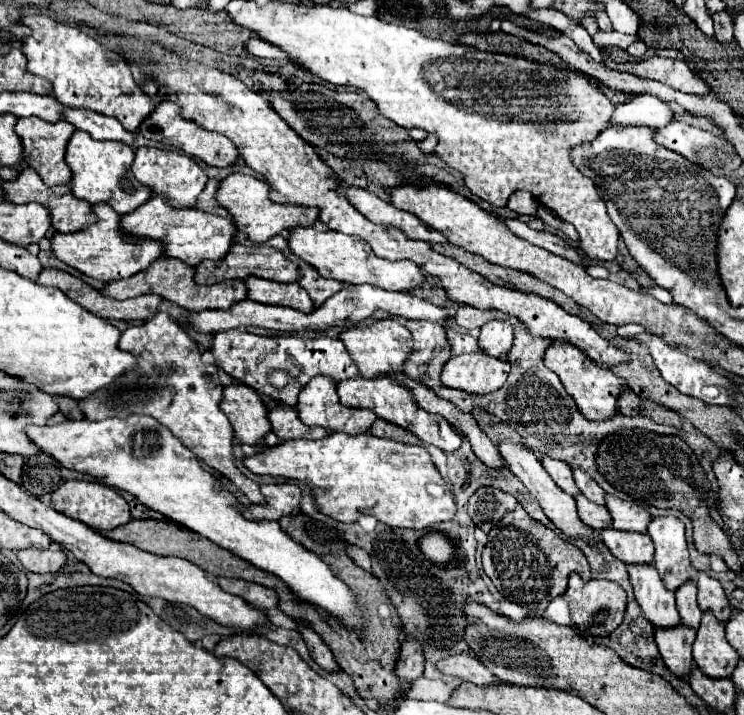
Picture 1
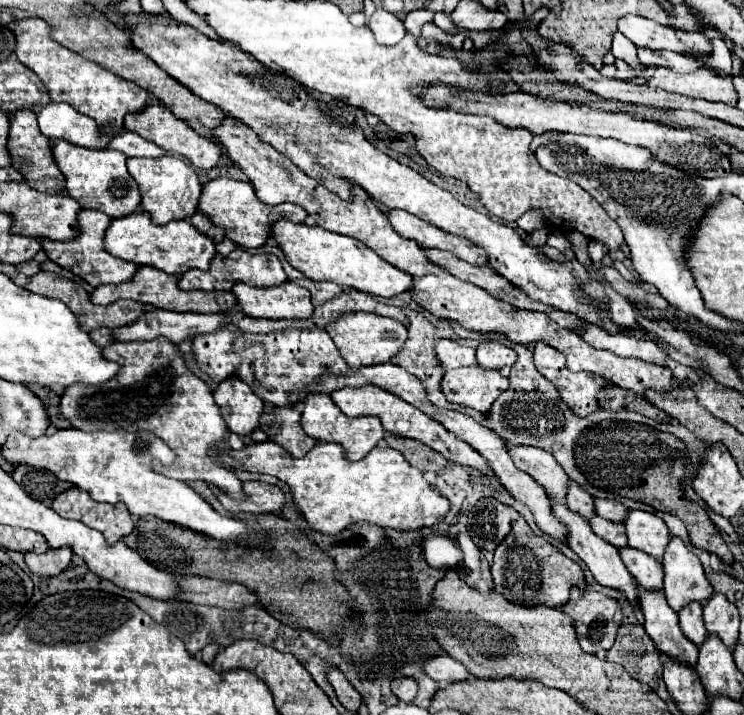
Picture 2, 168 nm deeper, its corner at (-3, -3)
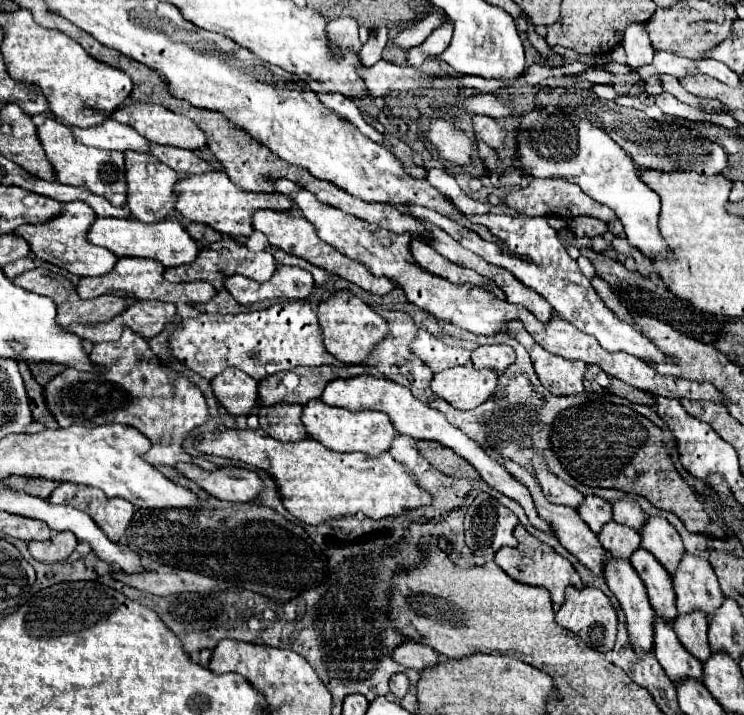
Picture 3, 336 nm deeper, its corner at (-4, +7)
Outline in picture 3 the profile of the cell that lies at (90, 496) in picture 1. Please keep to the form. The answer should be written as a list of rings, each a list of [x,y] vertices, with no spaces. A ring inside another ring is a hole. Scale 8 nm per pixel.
[[[60,482],[48,500],[52,504],[68,504],[86,512],[112,542],[118,542],[122,538],[134,512],[132,504],[124,498],[106,498],[98,488],[72,482]]]

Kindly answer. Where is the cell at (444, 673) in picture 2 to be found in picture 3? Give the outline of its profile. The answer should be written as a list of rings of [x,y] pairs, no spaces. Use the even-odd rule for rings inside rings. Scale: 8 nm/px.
[[[408,640],[406,644],[400,644],[394,650],[394,660],[406,668],[414,668],[418,672],[422,672],[424,668],[430,668],[434,664],[438,664],[442,658],[440,654],[436,654],[430,646],[426,644],[418,644],[414,640]]]

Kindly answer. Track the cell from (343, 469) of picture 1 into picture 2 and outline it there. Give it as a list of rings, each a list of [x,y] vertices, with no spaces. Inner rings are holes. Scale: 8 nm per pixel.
[[[267,440],[249,444],[243,450],[217,450],[217,456],[233,470],[269,474],[285,482],[291,488],[295,510],[307,520],[311,530],[327,536],[335,536],[361,520],[379,528],[419,530],[441,522],[449,512],[449,500],[435,492],[425,482],[423,472],[413,468],[393,448],[375,448],[369,456],[349,462],[343,458],[339,444],[317,442],[303,458],[289,458],[281,446]]]

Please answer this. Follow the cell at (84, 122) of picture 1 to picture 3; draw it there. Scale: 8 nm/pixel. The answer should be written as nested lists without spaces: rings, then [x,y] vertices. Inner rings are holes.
[[[150,144],[150,154],[156,156],[160,162],[168,164],[172,170],[182,172],[182,174],[202,174],[202,172],[212,170],[212,166],[206,160],[198,158],[192,150]]]

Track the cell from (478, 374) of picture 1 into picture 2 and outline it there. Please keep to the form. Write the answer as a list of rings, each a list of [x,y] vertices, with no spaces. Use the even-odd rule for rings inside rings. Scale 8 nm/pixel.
[[[479,366],[457,368],[445,372],[441,380],[441,392],[447,402],[461,404],[479,412],[487,412],[501,392],[505,392],[509,380],[497,370],[483,370]]]

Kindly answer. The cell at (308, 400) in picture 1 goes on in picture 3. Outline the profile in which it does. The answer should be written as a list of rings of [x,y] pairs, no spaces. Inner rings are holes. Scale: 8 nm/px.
[[[310,400],[304,406],[302,422],[306,426],[306,432],[314,440],[322,442],[326,448],[336,450],[336,452],[354,452],[356,450],[356,452],[366,452],[370,456],[378,456],[390,448],[390,440],[396,436],[396,430],[384,412],[376,412],[376,410],[350,412],[344,408],[328,406],[322,400]]]

